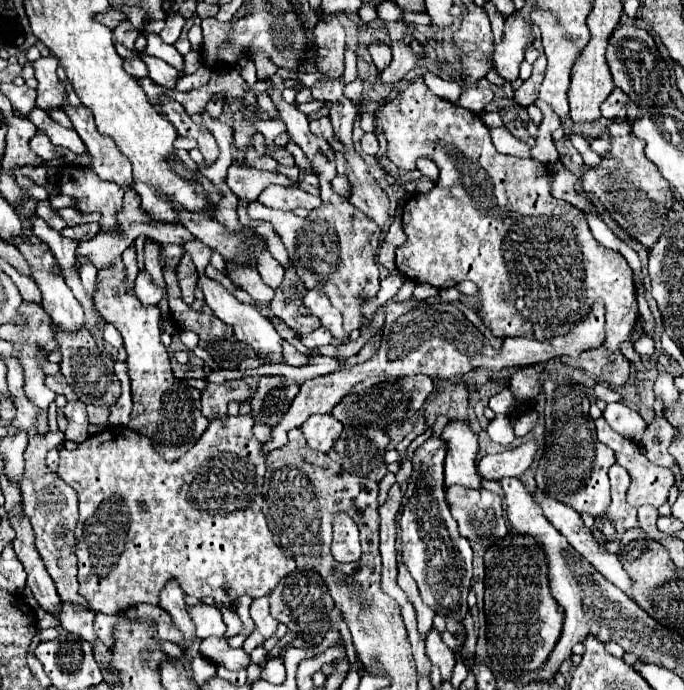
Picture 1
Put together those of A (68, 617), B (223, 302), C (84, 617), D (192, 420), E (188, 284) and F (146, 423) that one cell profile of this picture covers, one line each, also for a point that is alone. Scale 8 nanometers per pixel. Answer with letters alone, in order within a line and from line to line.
A C
B
D F
E

